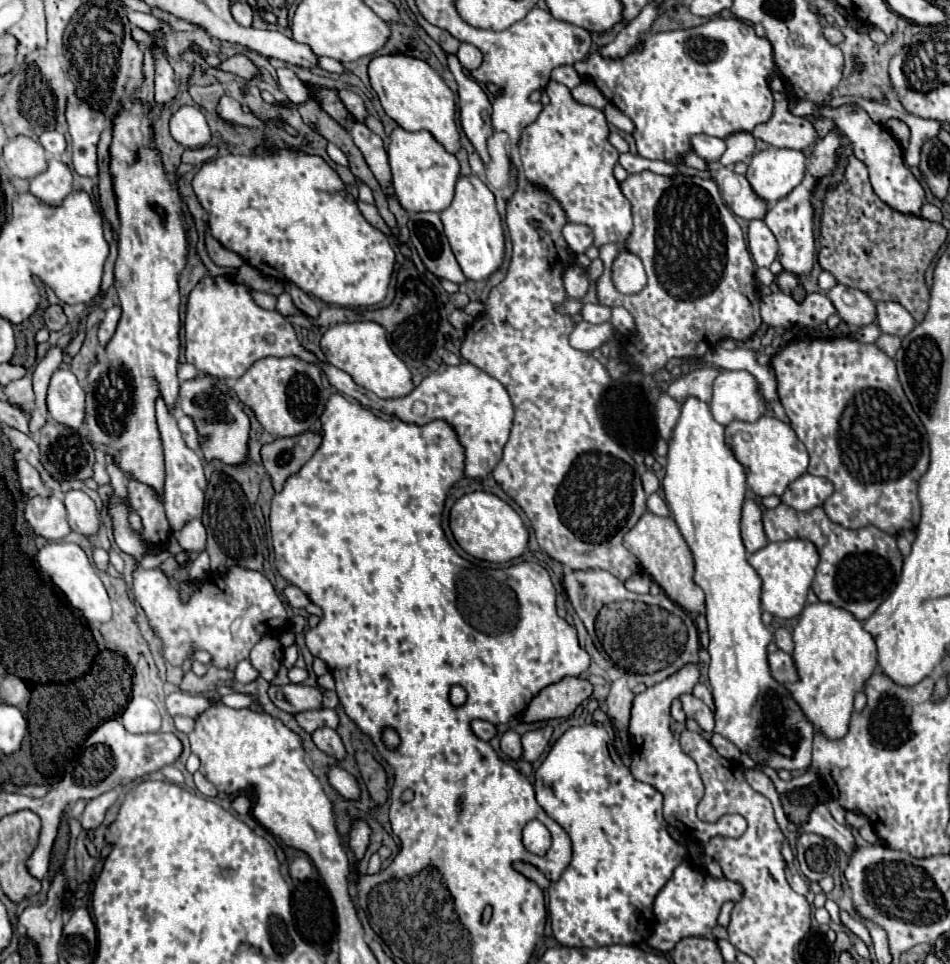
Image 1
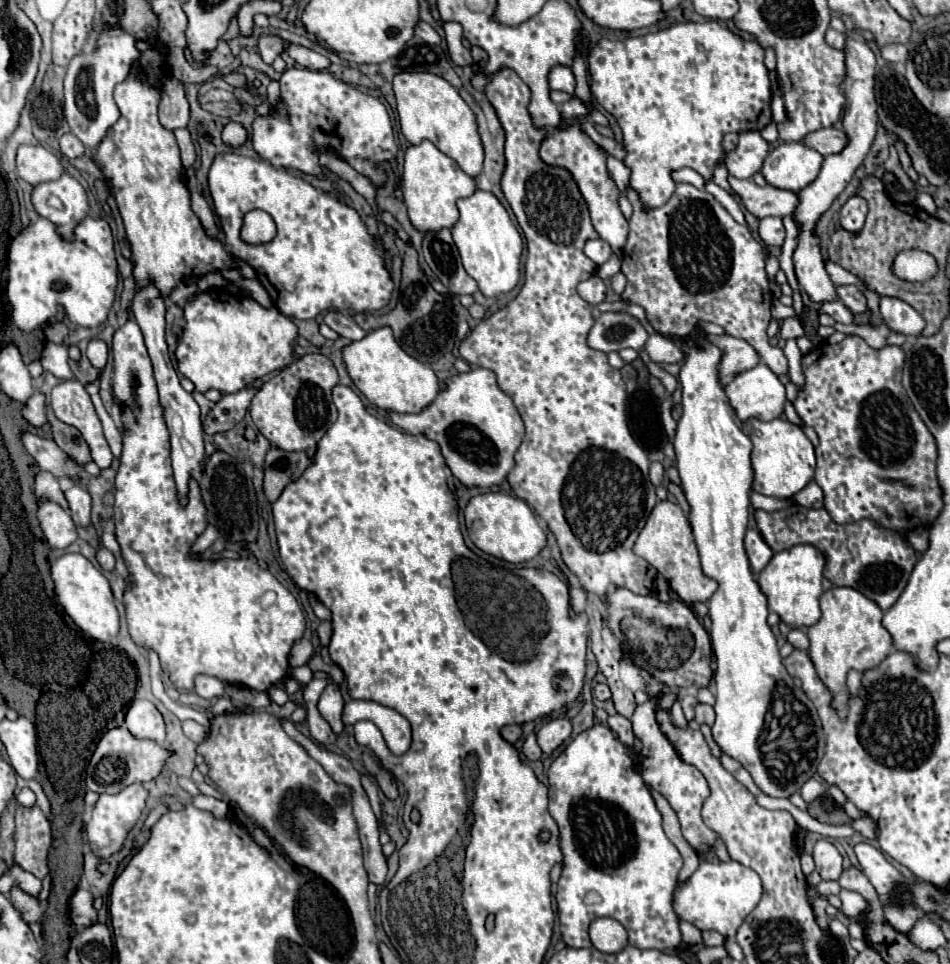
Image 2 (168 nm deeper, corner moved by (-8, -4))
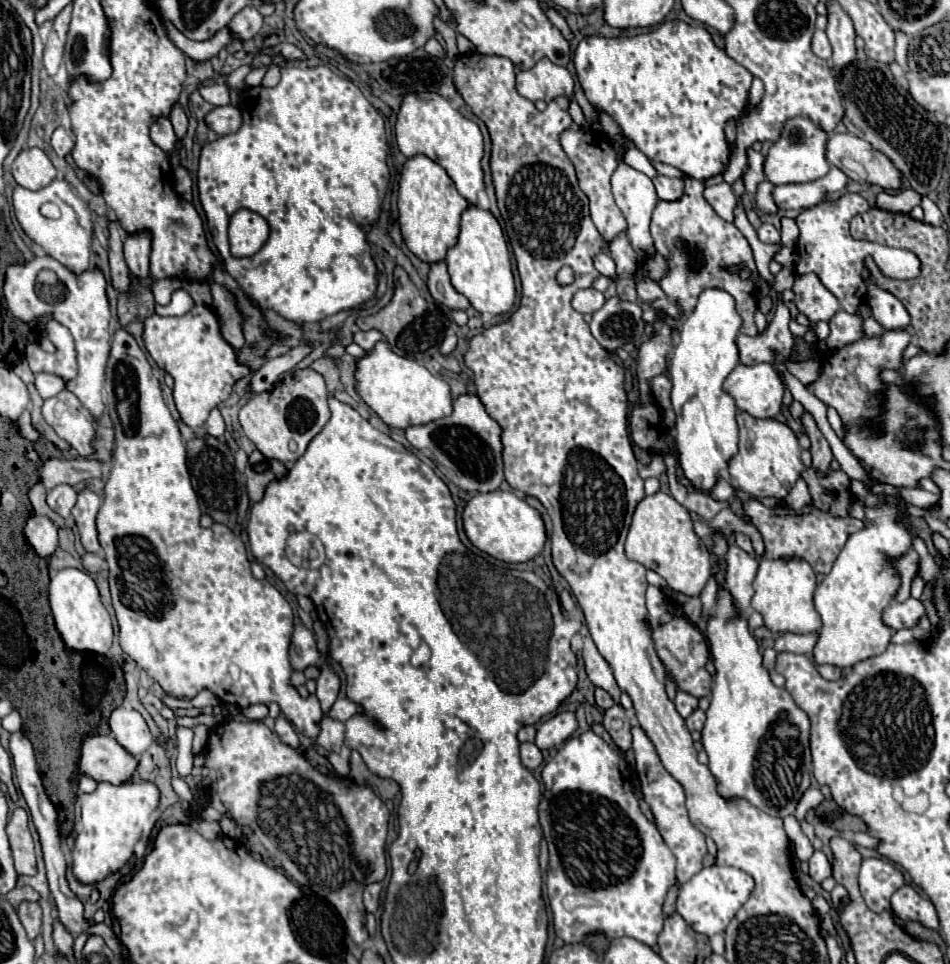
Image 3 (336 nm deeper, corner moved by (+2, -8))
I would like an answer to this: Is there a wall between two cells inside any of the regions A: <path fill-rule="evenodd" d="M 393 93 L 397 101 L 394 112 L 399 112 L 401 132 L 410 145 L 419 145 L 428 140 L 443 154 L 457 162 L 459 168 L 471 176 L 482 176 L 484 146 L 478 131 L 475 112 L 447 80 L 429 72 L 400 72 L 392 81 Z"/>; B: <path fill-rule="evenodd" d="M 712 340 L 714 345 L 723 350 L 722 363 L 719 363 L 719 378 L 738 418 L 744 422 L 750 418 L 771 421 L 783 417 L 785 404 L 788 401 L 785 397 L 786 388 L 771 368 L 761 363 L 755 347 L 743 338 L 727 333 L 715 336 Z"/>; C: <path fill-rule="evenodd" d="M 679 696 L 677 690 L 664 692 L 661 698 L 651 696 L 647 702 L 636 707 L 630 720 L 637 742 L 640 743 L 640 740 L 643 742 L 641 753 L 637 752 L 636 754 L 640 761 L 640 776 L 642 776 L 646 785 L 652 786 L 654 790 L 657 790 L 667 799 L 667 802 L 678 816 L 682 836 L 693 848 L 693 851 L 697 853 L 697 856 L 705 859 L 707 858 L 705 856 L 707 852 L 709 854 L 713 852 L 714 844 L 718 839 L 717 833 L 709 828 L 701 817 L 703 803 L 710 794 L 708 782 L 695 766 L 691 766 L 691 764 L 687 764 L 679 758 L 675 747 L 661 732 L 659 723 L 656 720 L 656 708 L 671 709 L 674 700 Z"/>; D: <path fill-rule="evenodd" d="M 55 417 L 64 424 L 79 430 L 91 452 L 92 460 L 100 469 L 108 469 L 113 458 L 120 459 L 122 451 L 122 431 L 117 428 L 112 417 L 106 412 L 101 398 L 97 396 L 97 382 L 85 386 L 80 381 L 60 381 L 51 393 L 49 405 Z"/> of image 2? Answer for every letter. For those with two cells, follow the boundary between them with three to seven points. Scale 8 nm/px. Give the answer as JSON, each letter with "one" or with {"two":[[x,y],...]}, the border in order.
{"A":"one","B":{"two":[[760,363],[739,373],[724,387]]},"C":"one","D":{"two":[[85,386],[84,388],[90,395],[93,407],[101,422],[103,435],[114,457]]}}

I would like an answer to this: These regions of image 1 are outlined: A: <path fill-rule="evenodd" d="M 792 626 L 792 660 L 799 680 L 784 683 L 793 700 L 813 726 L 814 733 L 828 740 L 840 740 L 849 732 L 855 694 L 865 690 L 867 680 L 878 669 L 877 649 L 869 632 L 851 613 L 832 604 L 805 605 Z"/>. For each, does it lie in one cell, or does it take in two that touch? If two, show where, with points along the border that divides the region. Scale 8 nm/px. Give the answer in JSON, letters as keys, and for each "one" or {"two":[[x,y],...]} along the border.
{"A":"one"}

